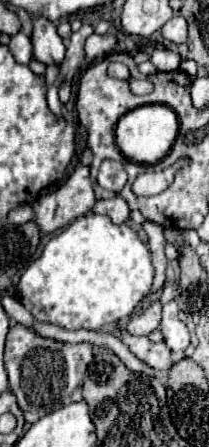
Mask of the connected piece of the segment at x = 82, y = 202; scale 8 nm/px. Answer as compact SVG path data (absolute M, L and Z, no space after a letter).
M80 165L58 191L42 195L38 201L34 201L34 223L42 233L50 235L92 211L94 203L96 197L90 181L90 171L88 167Z

